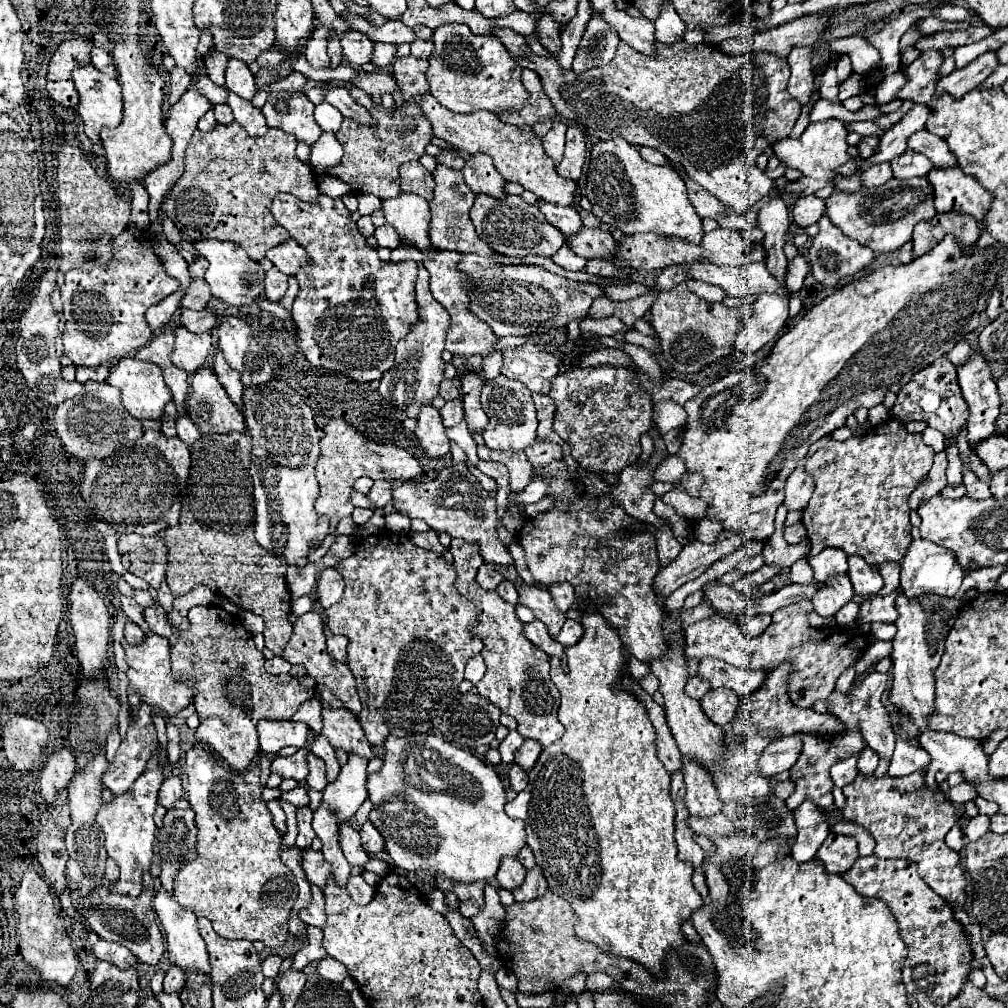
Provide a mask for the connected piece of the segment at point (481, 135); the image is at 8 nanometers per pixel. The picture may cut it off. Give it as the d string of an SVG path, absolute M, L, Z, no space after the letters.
M425 95L417 99L421 113L431 121L433 133L447 143L455 145L467 153L487 153L493 157L495 169L505 177L505 181L515 181L523 185L523 189L535 193L543 201L551 201L557 205L571 205L575 193L575 181L559 177L553 165L553 159L545 153L541 139L533 133L531 125L507 125L499 121L497 115L477 111L469 115L459 115L445 109L433 95Z

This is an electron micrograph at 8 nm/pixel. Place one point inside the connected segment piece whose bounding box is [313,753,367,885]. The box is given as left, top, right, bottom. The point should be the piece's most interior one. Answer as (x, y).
(341, 799)

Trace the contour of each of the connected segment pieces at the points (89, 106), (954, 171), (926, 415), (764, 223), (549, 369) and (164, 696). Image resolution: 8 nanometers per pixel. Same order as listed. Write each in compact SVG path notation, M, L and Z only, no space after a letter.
M85 65L85 67L75 67L71 73L71 79L75 83L75 89L79 93L79 105L77 105L77 113L83 119L85 125L85 133L91 139L91 143L99 141L99 131L103 127L117 127L121 123L123 117L123 101L121 101L121 87L117 83L115 77L109 77L105 73L101 73L99 69L95 69L93 65Z
M931 167L931 171L927 173L927 181L933 185L937 213L969 213L977 217L977 223L983 229L983 217L989 209L991 193L983 189L977 181L973 181L971 175L965 175L959 167Z
M937 359L933 365L929 365L929 369L917 373L917 377L913 377L913 381L909 381L909 385L903 385L901 391L897 393L897 401L891 413L903 423L927 421L929 427L943 431L947 437L945 443L949 443L949 437L951 435L957 437L961 425L969 417L969 409L965 405L965 399L961 397L961 387L957 383L955 365L947 359Z
M777 197L777 201L767 201L765 205L761 205L759 229L765 233L763 245L765 245L767 269L779 281L783 281L785 269L787 269L787 257L783 253L783 247L787 243L789 215L787 215L787 207L781 197Z
M567 327L549 329L545 333L533 333L533 335L527 335L523 345L503 351L501 375L525 383L529 387L529 391L533 391L533 393L549 393L551 379L555 375L559 375L559 367L577 365L583 359L583 355L597 351L597 347L595 347L597 343L599 343L599 335L591 335L587 339L579 339L573 349L567 349Z
M147 631L143 643L129 645L129 643L123 641L123 649L125 649L125 661L129 665L129 669L127 669L127 679L129 679L127 695L129 695L129 705L131 705L133 713L137 711L139 701L149 703L155 711L163 711L167 717L179 713L181 709L185 709L191 703L191 699L193 699L193 683L177 681L171 675L171 661L169 661L171 643L169 643L169 639Z

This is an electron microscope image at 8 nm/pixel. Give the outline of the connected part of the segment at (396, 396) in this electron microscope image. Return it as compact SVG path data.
M401 243L393 253L391 253L393 261L401 261L401 259L415 259L419 265L419 277L417 277L417 305L419 305L419 319L417 323L409 329L409 333L397 343L395 349L395 363L389 371L383 373L381 377L381 385L379 385L379 393L391 401L395 407L403 409L407 413L407 417L415 417L419 413L419 409L427 403L431 403L435 399L435 395L439 393L439 383L443 381L443 359L441 359L441 351L445 347L445 333L449 329L449 313L447 309L437 303L429 291L429 271L425 271L423 267L423 255L419 253L419 249L411 243Z

